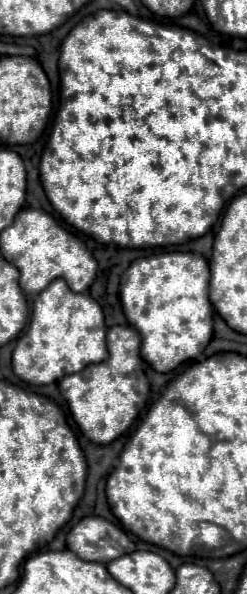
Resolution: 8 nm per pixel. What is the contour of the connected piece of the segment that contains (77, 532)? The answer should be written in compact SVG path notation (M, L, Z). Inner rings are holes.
M85 517L69 531L67 549L83 561L109 563L115 557L133 553L136 545L111 521L103 517Z

